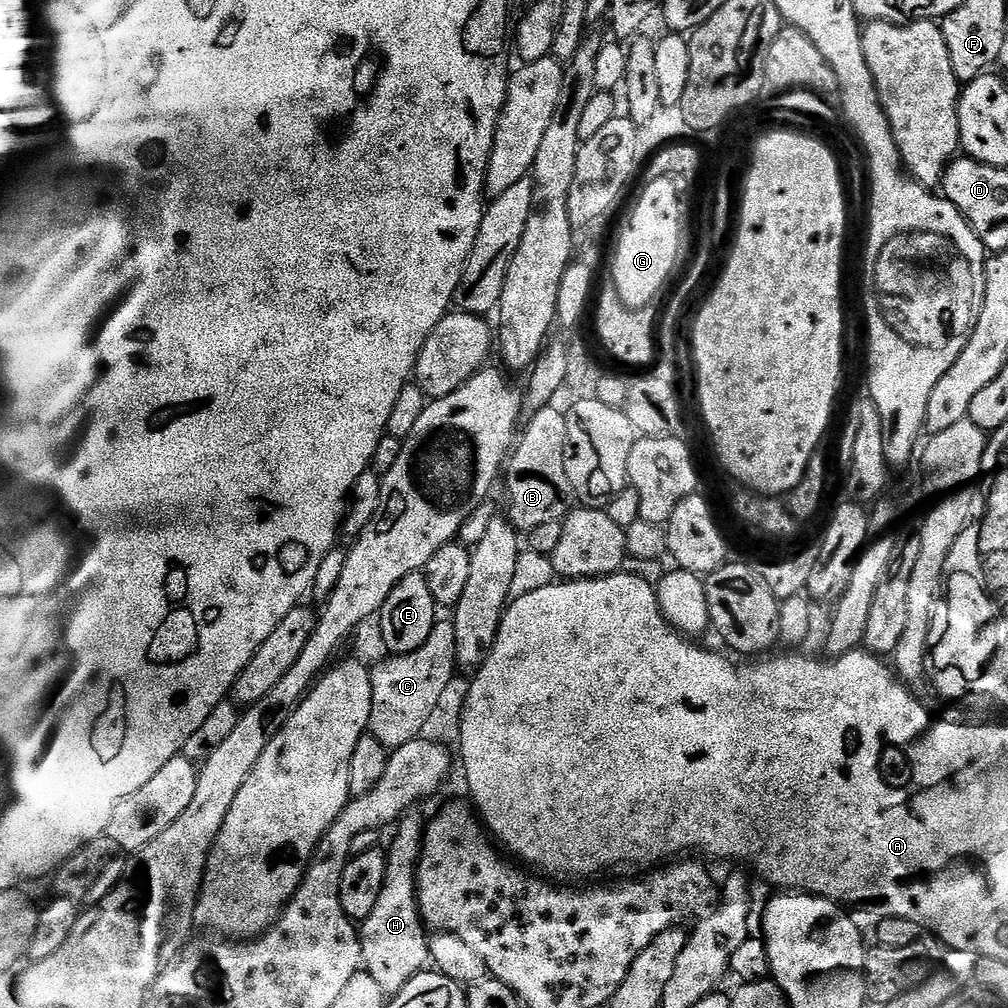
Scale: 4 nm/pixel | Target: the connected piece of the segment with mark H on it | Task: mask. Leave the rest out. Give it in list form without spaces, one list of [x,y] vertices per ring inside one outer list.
[[[413,810],[404,813],[395,825],[396,833],[392,836],[392,841],[386,844],[386,882],[382,882],[382,894],[378,894],[378,903],[374,906],[374,910],[370,910],[370,914],[359,925],[358,931],[360,934],[360,959],[362,961],[363,971],[370,974],[370,978],[374,978],[374,982],[378,982],[378,986],[382,986],[385,997],[391,998],[395,996],[398,990],[402,990],[402,986],[406,986],[406,982],[410,982],[410,978],[414,978],[420,972],[425,971],[429,967],[430,957],[428,955],[428,942],[430,939],[429,933],[426,931],[426,925],[420,916],[420,894],[416,891],[416,865],[420,862],[420,851],[424,845],[424,830],[426,827],[426,816],[420,813],[420,810]]]

